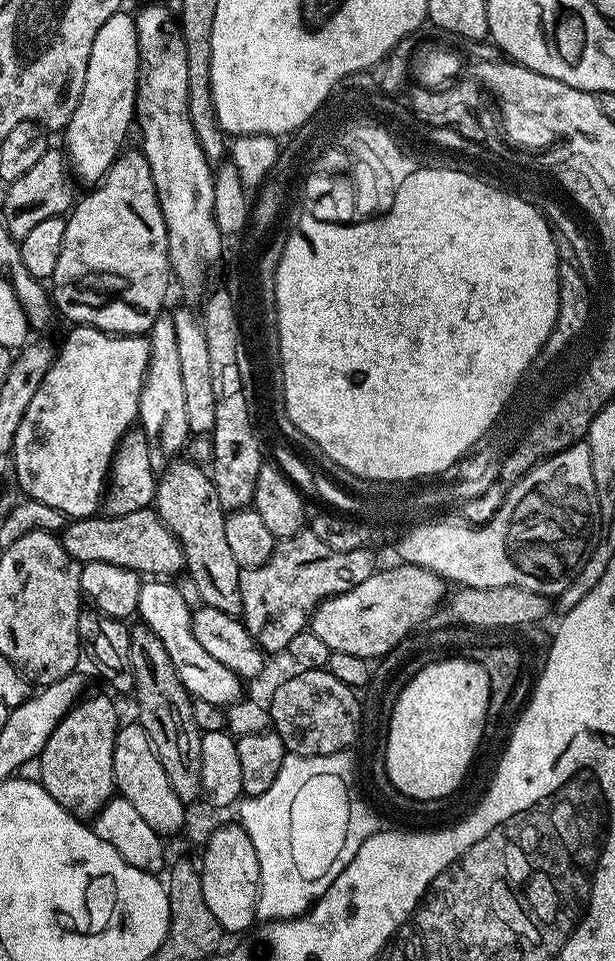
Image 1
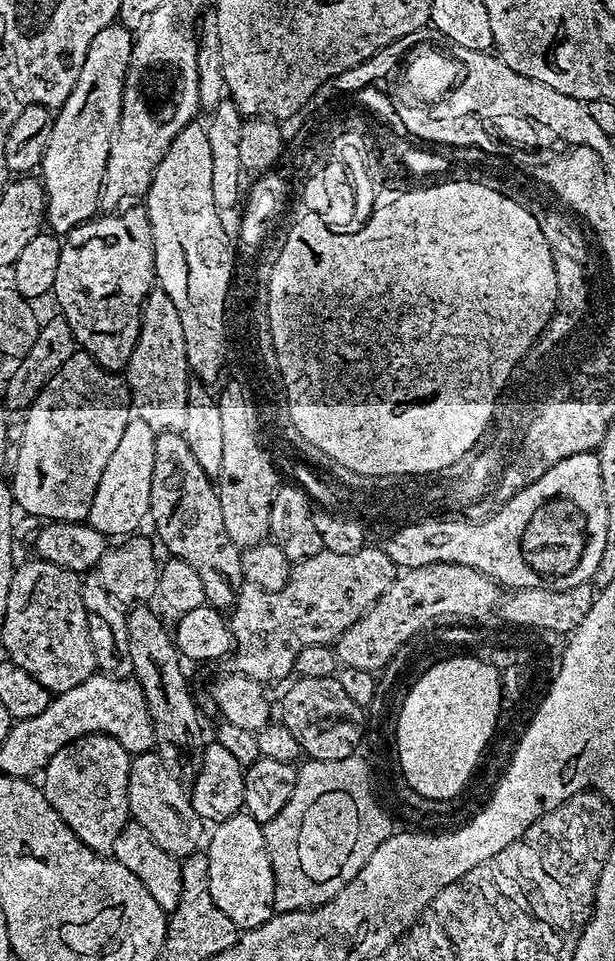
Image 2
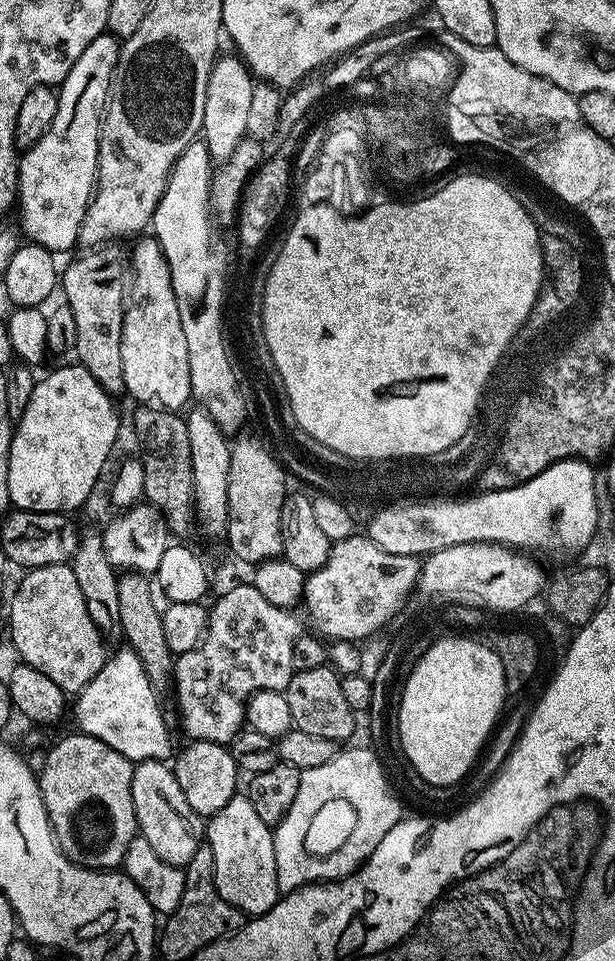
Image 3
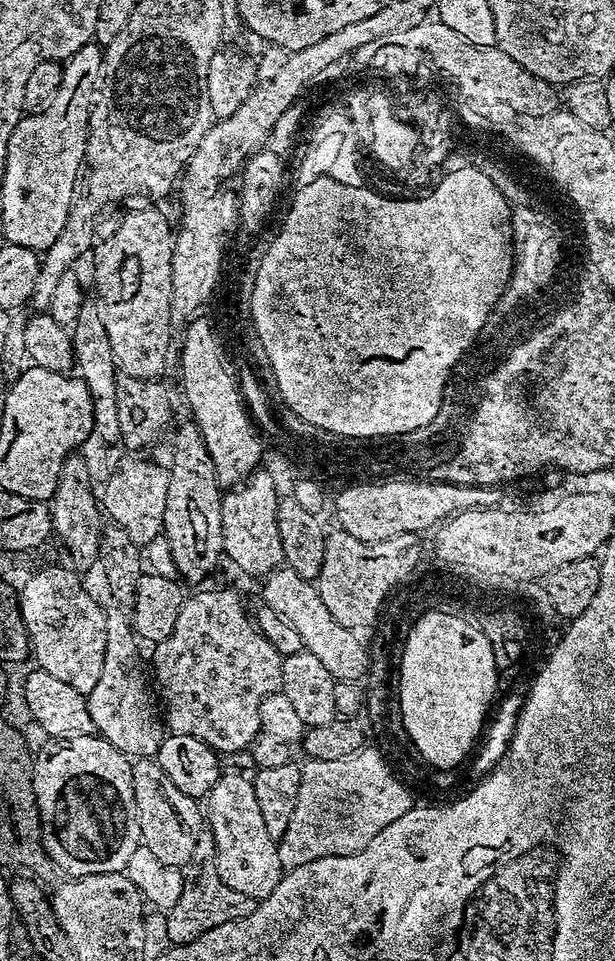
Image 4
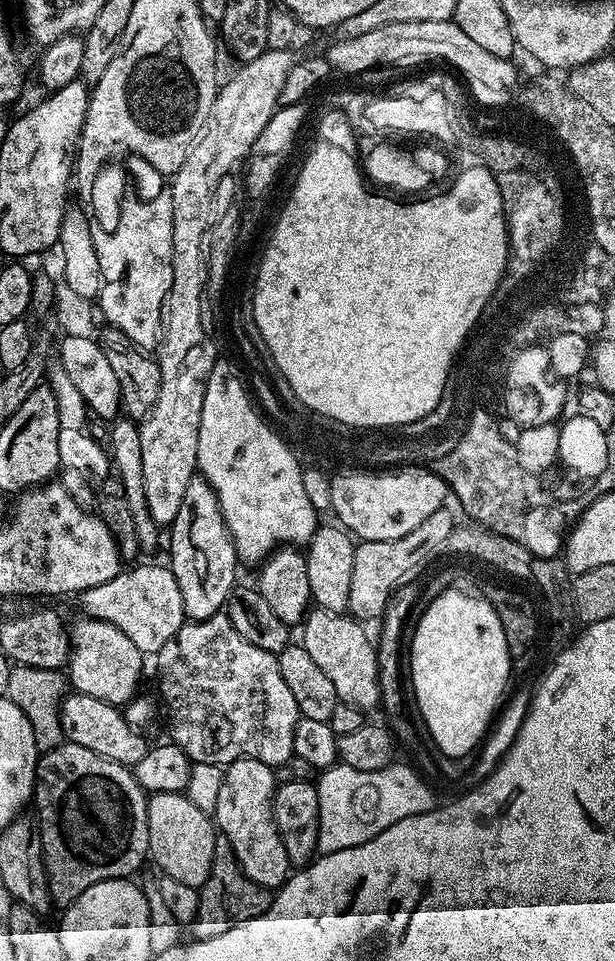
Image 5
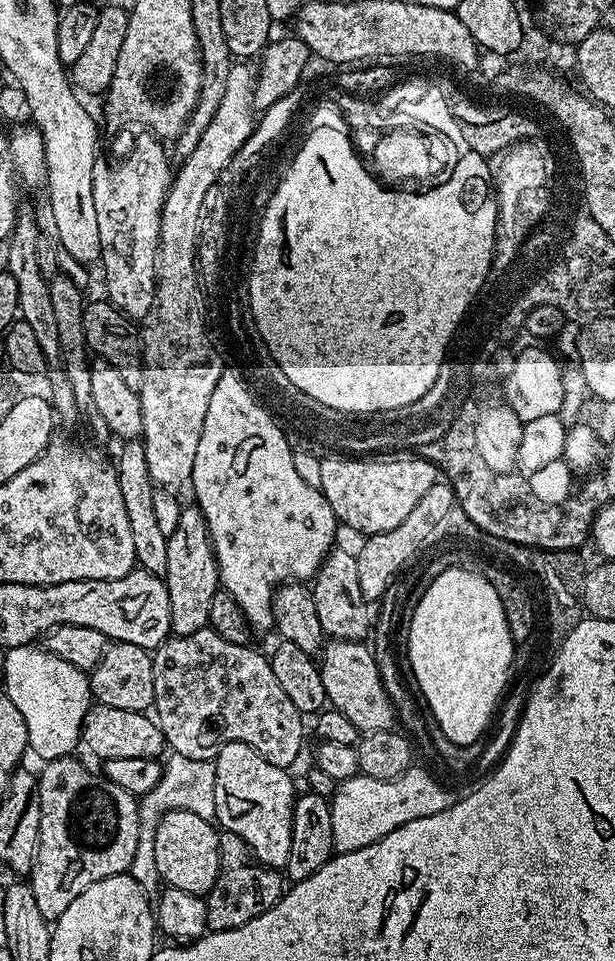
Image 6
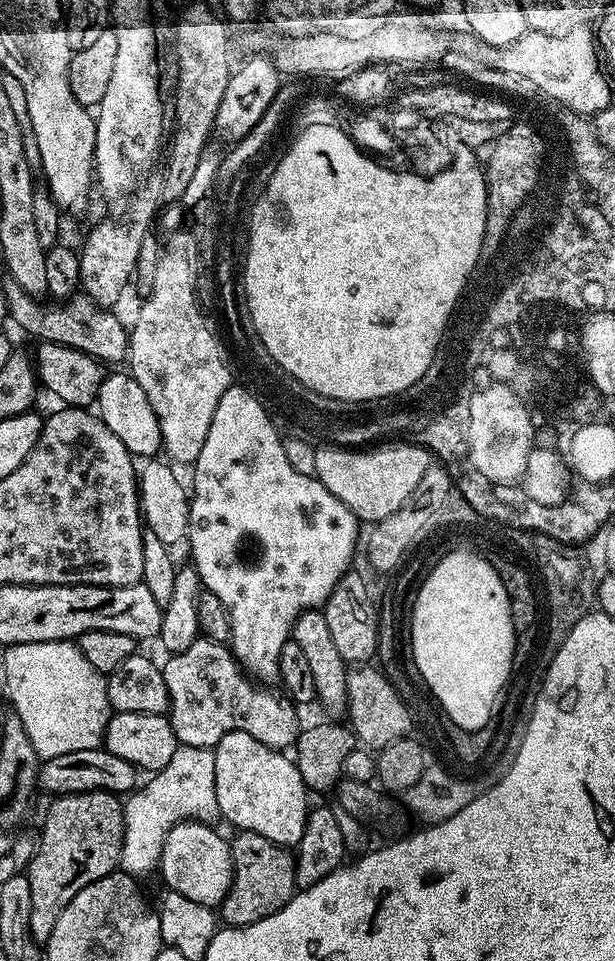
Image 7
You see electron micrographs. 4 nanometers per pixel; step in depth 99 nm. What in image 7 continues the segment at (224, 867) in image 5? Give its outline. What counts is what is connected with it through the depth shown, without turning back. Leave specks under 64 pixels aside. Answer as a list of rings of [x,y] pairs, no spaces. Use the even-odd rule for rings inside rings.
[[[237,831],[235,833],[236,837],[231,837],[230,843],[232,845],[232,885],[230,890],[226,894],[224,901],[218,905],[218,916],[225,925],[231,926],[233,928],[241,928],[247,924],[253,924],[258,922],[262,918],[266,918],[270,914],[274,914],[278,910],[282,910],[282,906],[286,906],[292,900],[293,896],[296,895],[298,889],[296,887],[296,857],[293,855],[289,849],[283,848],[280,844],[275,844],[270,842],[270,838],[262,838],[262,834],[254,834],[253,832],[242,832]]]

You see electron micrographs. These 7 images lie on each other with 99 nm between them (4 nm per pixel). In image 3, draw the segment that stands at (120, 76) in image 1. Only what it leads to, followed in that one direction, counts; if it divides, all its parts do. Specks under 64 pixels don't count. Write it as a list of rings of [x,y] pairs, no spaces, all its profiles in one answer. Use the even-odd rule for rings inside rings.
[[[111,34],[94,38],[86,50],[82,50],[82,58],[74,62],[70,74],[64,83],[59,85],[58,113],[54,114],[54,122],[48,133],[27,149],[19,157],[16,173],[16,187],[18,189],[18,209],[20,208],[20,224],[29,241],[40,244],[53,254],[68,252],[77,247],[80,239],[82,218],[86,214],[88,205],[92,202],[96,187],[96,167],[100,153],[100,125],[106,111],[108,97],[112,91],[112,73],[116,71],[116,63],[120,60],[121,41]]]

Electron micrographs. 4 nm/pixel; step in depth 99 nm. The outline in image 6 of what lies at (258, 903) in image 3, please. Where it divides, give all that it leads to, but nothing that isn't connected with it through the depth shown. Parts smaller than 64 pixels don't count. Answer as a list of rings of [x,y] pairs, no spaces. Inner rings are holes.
[[[242,742],[222,746],[214,763],[214,806],[219,827],[223,831],[238,834],[259,863],[283,870],[286,858],[290,858],[292,806],[298,795],[297,789],[292,789],[289,769],[266,762],[258,750]]]

